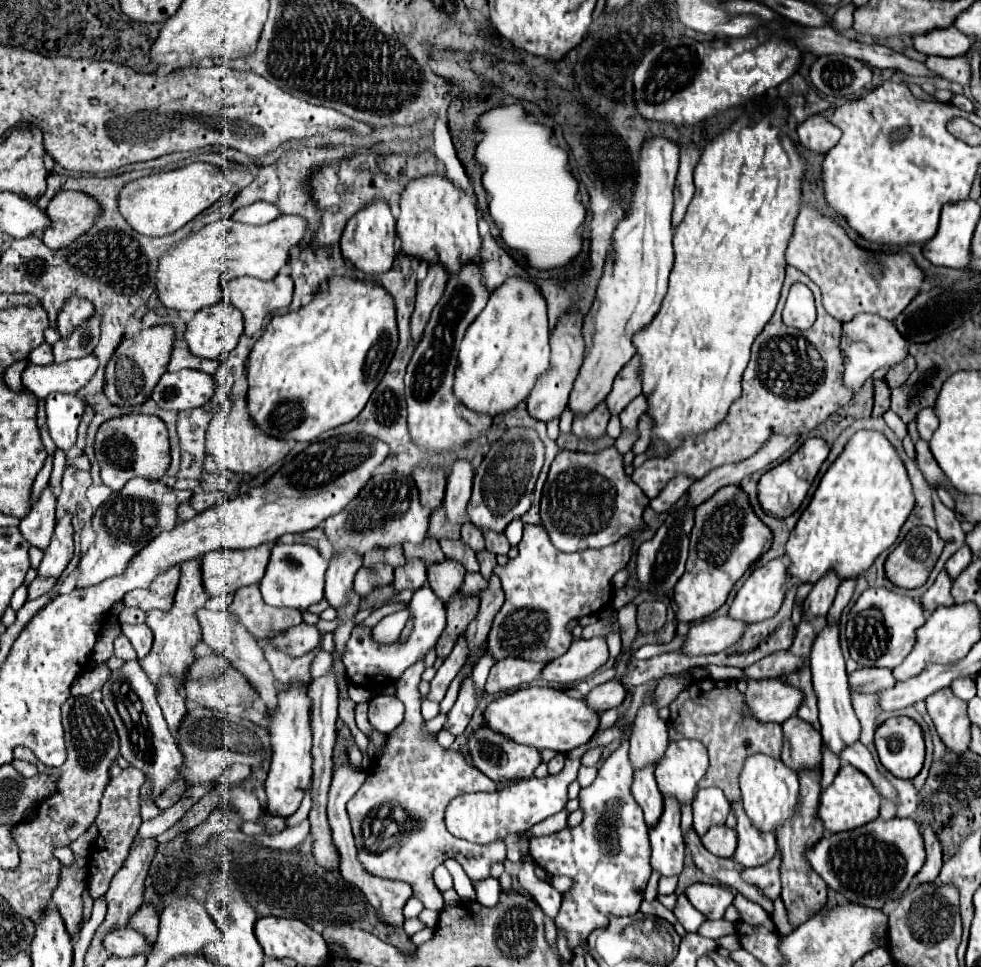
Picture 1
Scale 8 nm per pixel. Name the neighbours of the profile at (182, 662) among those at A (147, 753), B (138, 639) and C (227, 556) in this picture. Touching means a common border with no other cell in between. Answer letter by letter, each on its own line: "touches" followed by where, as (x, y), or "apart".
A: touches (147, 675)
B: touches (152, 639)
C: touches (201, 579)

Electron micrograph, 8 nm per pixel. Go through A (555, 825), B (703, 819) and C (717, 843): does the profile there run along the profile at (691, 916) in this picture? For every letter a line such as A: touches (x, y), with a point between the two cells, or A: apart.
A: apart
B: apart
C: apart

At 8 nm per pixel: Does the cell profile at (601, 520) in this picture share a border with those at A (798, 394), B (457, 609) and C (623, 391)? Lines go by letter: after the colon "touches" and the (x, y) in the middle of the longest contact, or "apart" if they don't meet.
A: touches (640, 488)
B: apart
C: apart

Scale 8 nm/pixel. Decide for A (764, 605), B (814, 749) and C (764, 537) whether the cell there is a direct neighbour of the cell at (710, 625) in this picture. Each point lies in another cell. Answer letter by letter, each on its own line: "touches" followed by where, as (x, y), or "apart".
A: touches (738, 619)
B: apart
C: touches (701, 619)

